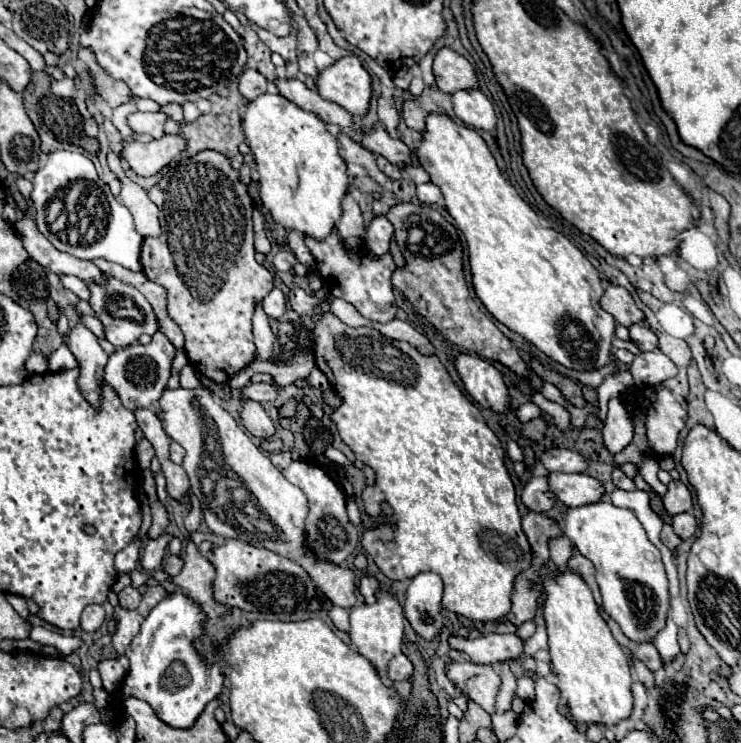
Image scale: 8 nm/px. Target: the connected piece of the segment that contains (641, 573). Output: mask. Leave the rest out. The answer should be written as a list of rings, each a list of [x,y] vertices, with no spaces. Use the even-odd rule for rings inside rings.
[[[601,500],[597,504],[569,508],[565,514],[563,534],[595,564],[603,608],[621,626],[621,632],[637,644],[651,642],[665,628],[669,582],[661,562],[661,552],[649,542],[637,516],[631,510],[613,506],[609,500]],[[645,596],[655,596],[657,604],[653,616],[647,616],[649,620],[639,618],[639,614],[645,614]]]

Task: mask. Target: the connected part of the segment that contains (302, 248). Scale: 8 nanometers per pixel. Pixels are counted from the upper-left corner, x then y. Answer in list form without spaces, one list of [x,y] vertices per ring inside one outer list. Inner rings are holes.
[[[289,232],[289,234],[287,234],[287,244],[291,246],[293,254],[297,256],[297,260],[299,260],[301,264],[305,264],[305,266],[315,266],[315,258],[311,256],[311,252],[309,252],[309,248],[305,246],[303,238],[305,238],[305,236],[299,234],[299,232]]]

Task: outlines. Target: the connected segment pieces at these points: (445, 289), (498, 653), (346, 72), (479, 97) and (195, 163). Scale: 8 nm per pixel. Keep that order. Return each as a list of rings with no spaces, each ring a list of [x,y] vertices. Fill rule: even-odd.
[[[395,204],[387,212],[387,220],[391,220],[395,228],[393,238],[405,258],[405,266],[395,268],[393,272],[393,286],[409,298],[413,308],[423,318],[427,318],[445,340],[475,352],[481,358],[501,362],[519,378],[527,380],[529,368],[513,342],[493,324],[493,320],[475,304],[469,294],[463,274],[463,244],[459,240],[457,228],[427,204]]]
[[[487,634],[475,640],[455,638],[449,640],[451,648],[465,652],[475,664],[497,664],[519,658],[523,654],[523,640],[517,634]]]
[[[345,56],[331,68],[321,70],[317,78],[317,90],[325,100],[339,104],[357,118],[367,114],[373,94],[371,76],[361,66],[357,56]]]
[[[459,90],[453,94],[455,116],[461,118],[467,126],[479,128],[485,132],[495,132],[497,116],[493,104],[481,90]]]
[[[203,150],[193,158],[187,158],[183,162],[179,162],[177,166],[173,166],[159,184],[155,184],[149,190],[149,198],[159,206],[161,210],[161,228],[163,234],[159,238],[147,238],[145,246],[149,246],[149,264],[143,268],[147,278],[165,286],[167,288],[167,296],[169,296],[169,304],[167,304],[167,312],[169,318],[173,322],[177,322],[177,326],[181,328],[183,336],[185,336],[185,352],[191,360],[191,364],[197,366],[197,370],[201,374],[205,374],[207,378],[211,378],[213,382],[227,382],[231,376],[235,376],[239,370],[243,370],[249,362],[253,362],[255,358],[255,344],[253,344],[253,334],[251,334],[251,318],[255,312],[255,304],[259,304],[271,290],[273,290],[273,276],[269,274],[269,270],[261,264],[255,262],[255,246],[253,246],[253,200],[247,192],[247,186],[239,180],[239,172],[231,168],[229,160],[215,152],[215,150]]]

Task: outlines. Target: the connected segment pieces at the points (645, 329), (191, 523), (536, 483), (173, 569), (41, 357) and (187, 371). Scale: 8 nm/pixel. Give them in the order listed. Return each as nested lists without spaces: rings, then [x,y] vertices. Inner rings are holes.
[[[633,324],[629,328],[631,340],[641,348],[641,350],[657,350],[657,336],[651,332],[649,326],[643,324]]]
[[[195,495],[190,496],[190,501],[191,512],[189,512],[189,516],[185,518],[185,528],[187,528],[189,534],[193,534],[193,532],[199,530],[199,526],[201,526],[203,520],[203,514],[199,499]]]
[[[539,476],[539,478],[531,478],[527,482],[527,486],[523,488],[521,500],[533,512],[547,512],[547,510],[553,508],[557,498],[549,490],[549,478],[547,476]]]
[[[169,554],[167,556],[167,564],[163,566],[163,570],[169,572],[171,576],[175,576],[175,574],[181,572],[181,568],[183,568],[183,558],[181,556],[175,556],[175,554]]]
[[[33,352],[33,354],[29,356],[25,368],[27,368],[27,372],[31,372],[31,374],[43,374],[43,372],[47,372],[47,368],[49,368],[49,358],[47,358],[45,354],[41,354],[41,352]]]
[[[185,366],[185,368],[181,370],[181,386],[183,386],[183,388],[197,388],[197,386],[199,386],[197,376],[195,376],[195,372],[191,370],[191,366]]]

